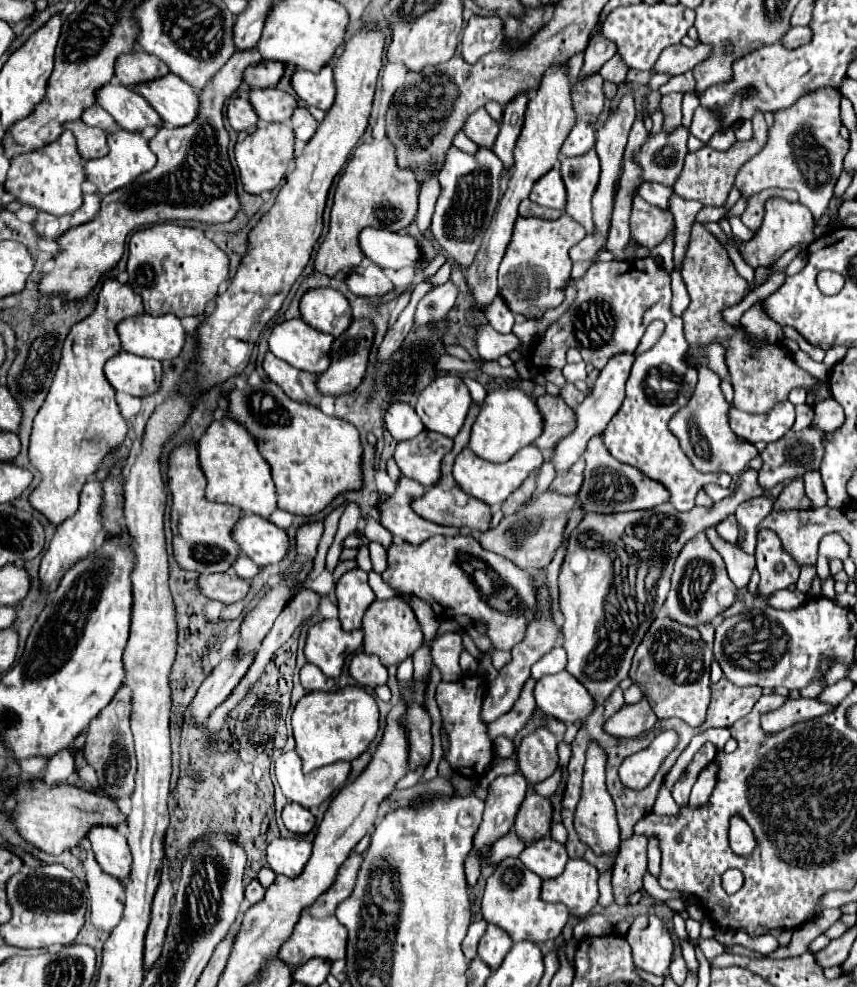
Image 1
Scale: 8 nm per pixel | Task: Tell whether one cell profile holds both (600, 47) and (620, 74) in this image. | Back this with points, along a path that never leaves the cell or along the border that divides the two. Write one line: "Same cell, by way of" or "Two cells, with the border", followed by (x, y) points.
Two cells, with the border (598, 74), (600, 68), (602, 68), (602, 66), (608, 60), (610, 60), (610, 58), (613, 58), (615, 55), (617, 55)

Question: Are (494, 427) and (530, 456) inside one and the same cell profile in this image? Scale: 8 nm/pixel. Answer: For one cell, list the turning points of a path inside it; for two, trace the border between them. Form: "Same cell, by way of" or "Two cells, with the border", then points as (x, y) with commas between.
Two cells, with the border (466, 447), (468, 450), (472, 449), (476, 456), (488, 462), (504, 463), (512, 459), (512, 456), (518, 450), (533, 444)

